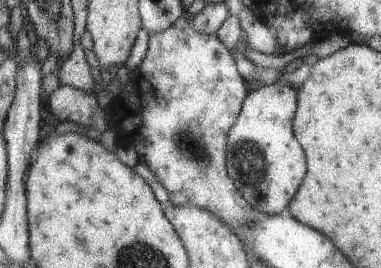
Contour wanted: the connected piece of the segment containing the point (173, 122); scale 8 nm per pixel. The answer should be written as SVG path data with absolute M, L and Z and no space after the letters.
M180 16L170 27L163 29L159 32L148 33L147 49L144 57L140 61L140 64L133 70L127 73L126 83L119 86L118 95L110 101L109 106L99 107L96 102L95 89L92 92L85 92L81 89L76 89L71 85L59 85L56 89L53 89L47 95L46 106L48 111L53 115L56 121L59 121L61 127L72 127L73 129L79 130L82 135L90 138L91 140L99 141L100 135L103 131L111 129L115 132L116 143L121 144L124 147L132 146L137 153L137 163L144 164L148 168L148 171L156 177L158 183L164 187L167 191L168 201L172 205L189 205L201 207L202 209L210 210L220 221L224 222L229 226L236 234L238 233L238 228L245 226L249 222L257 218L257 213L246 203L246 200L242 197L242 194L234 187L234 182L230 179L228 172L226 171L225 164L225 151L226 151L226 138L227 133L232 124L235 122L238 111L240 111L240 103L242 99L246 97L246 88L244 87L244 81L240 77L240 73L236 71L236 65L234 65L234 59L230 55L230 51L224 47L224 44L217 38L214 34L203 34L199 31L194 31L189 18L186 16Z

